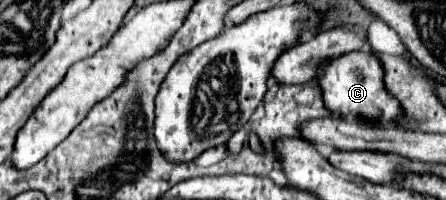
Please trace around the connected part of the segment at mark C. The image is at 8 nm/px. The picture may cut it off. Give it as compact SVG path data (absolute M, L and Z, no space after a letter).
M350 52L334 58L330 64L324 64L322 74L318 76L324 102L332 112L338 112L342 118L358 116L366 120L378 120L382 124L400 118L402 110L382 86L382 66L372 52Z

